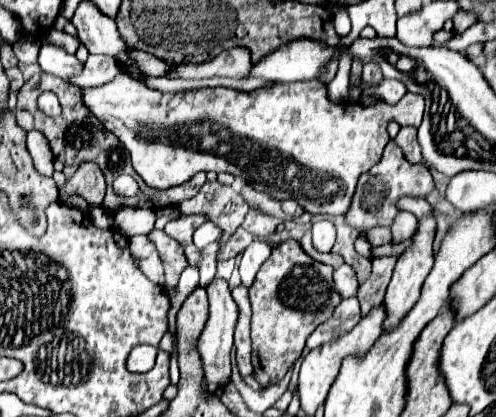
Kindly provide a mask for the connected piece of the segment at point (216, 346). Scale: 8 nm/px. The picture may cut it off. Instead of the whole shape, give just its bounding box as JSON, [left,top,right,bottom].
[199,278,237,390]

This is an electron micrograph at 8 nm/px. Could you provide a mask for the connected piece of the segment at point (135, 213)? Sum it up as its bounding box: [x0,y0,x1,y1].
[115,208,155,238]

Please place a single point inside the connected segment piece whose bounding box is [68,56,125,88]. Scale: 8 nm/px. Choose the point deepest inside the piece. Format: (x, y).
(98, 69)

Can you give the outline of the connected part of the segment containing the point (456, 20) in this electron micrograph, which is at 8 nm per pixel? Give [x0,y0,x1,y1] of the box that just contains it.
[453,10,479,33]

